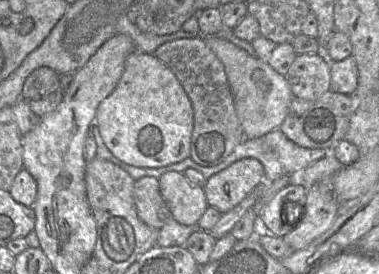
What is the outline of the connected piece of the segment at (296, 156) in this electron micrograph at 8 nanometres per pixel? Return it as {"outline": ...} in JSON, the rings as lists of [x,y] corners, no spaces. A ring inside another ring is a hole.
{"outline":[[[92,125],[91,132],[94,136],[94,139],[95,139],[96,145],[97,145],[96,156],[118,165],[120,168],[122,168],[124,171],[126,171],[135,180],[138,180],[138,179],[145,177],[145,176],[155,177],[155,178],[159,179],[166,172],[175,171],[175,172],[179,172],[179,173],[184,173],[184,171],[188,168],[195,169],[195,170],[199,171],[206,179],[209,179],[211,176],[213,176],[213,175],[217,174],[218,172],[228,168],[231,164],[233,164],[234,162],[236,162],[238,160],[241,160],[243,158],[255,158],[255,159],[259,160],[262,163],[262,165],[264,166],[265,181],[272,182],[272,181],[274,181],[282,176],[297,176],[297,179],[294,180],[294,181],[296,181],[296,180],[298,180],[299,174],[304,169],[306,169],[309,165],[313,164],[314,162],[322,159],[324,156],[326,156],[329,152],[332,151],[330,149],[305,148],[305,147],[299,146],[299,145],[295,144],[294,142],[292,142],[291,140],[289,140],[280,129],[275,129],[275,130],[272,130],[272,131],[270,131],[270,132],[268,132],[260,137],[257,137],[257,138],[245,138],[245,139],[243,139],[234,148],[232,153],[224,161],[222,161],[221,163],[214,165],[214,166],[201,166],[201,165],[195,163],[190,157],[188,157],[181,162],[167,165],[164,167],[140,168],[140,167],[128,165],[128,164],[118,160],[109,151],[109,149],[105,145],[101,135],[100,135],[100,131],[96,125]]]}

